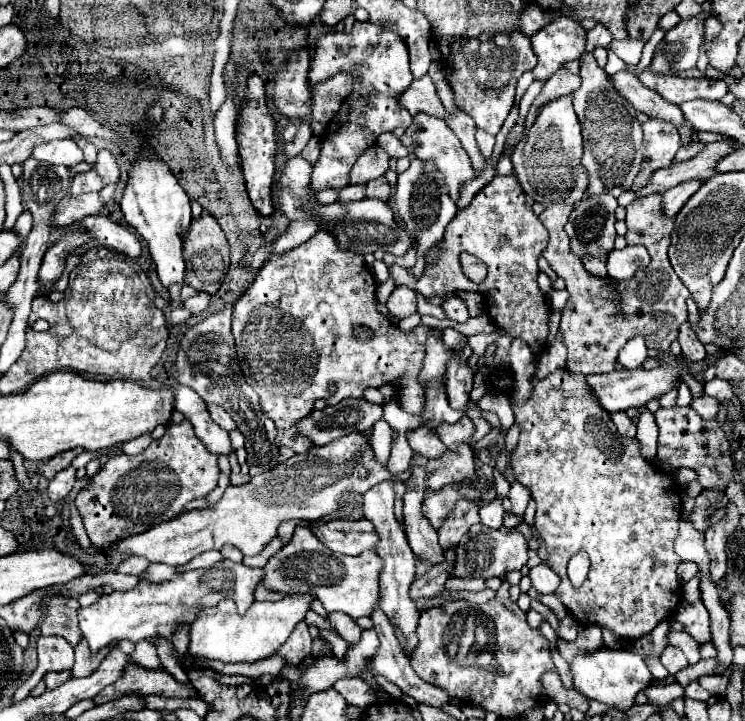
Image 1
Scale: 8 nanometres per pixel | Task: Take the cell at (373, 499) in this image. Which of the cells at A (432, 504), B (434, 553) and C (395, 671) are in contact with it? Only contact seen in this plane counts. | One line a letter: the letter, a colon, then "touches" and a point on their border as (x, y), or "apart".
A: apart
B: touches (408, 543)
C: touches (386, 617)

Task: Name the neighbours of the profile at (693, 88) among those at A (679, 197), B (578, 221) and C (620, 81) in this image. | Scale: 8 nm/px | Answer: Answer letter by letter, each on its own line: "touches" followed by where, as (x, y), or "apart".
A: apart
B: apart
C: touches (655, 92)

